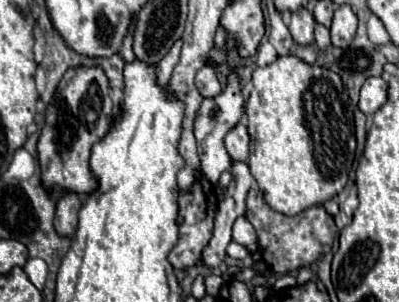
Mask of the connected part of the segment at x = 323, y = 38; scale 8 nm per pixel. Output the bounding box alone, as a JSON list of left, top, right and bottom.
[315,25,331,51]

